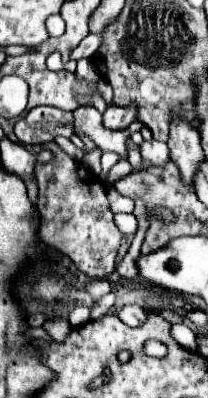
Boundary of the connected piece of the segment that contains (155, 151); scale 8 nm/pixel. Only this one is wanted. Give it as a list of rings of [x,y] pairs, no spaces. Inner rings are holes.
[[[149,140],[141,144],[141,156],[145,160],[149,160],[155,166],[165,166],[171,158],[169,158],[169,148],[165,142],[157,142],[157,140]]]

